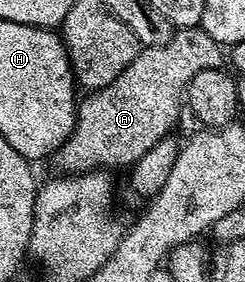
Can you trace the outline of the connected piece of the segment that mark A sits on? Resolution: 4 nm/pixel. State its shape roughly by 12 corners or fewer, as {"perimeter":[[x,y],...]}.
{"perimeter":[[200,26],[87,92],[55,170],[131,168],[172,126],[194,73],[224,67]]}

